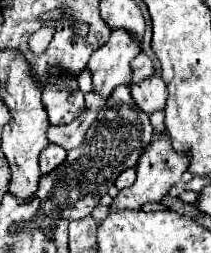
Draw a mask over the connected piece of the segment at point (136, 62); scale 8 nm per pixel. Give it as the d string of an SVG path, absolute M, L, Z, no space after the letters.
M139 53L139 55L131 61L131 69L133 69L133 79L131 79L131 83L139 83L139 81L143 81L143 79L147 79L147 77L151 77L151 75L155 73L153 63L151 63L151 59L149 59L145 53Z

